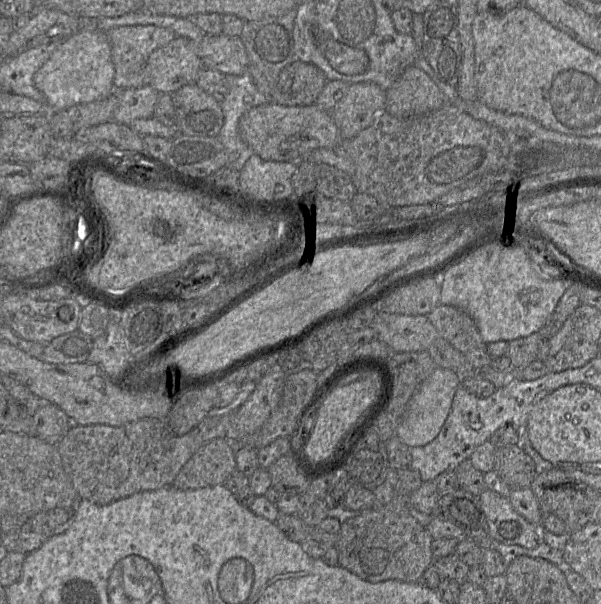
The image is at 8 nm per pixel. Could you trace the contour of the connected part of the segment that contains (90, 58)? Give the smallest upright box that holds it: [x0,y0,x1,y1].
[33,29,115,112]

